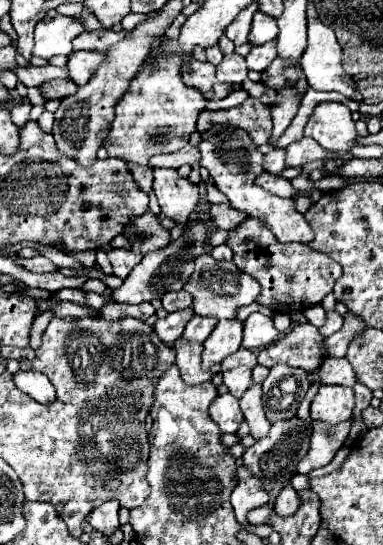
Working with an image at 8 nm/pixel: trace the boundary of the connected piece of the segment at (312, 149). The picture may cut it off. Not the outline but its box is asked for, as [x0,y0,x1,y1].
[286,137,355,167]

